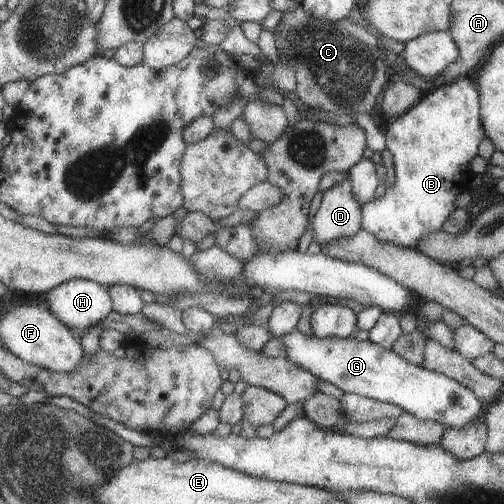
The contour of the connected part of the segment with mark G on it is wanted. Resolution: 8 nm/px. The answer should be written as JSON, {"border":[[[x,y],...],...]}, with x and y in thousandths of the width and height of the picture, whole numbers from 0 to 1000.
{"border":[[[591,655],[556,669],[569,688],[567,708],[593,724],[599,732],[613,736],[619,744],[671,768],[683,780],[704,780],[718,788],[728,788],[752,798],[772,800],[790,806],[804,817],[817,819],[819,825],[849,835],[867,835],[885,849],[917,851],[952,833],[958,798],[938,778],[913,758],[839,730],[837,724],[821,724],[806,716],[802,708],[788,706],[778,692],[762,692],[756,685],[746,685],[736,677],[710,677],[702,669],[692,671],[627,671],[605,667]]]}

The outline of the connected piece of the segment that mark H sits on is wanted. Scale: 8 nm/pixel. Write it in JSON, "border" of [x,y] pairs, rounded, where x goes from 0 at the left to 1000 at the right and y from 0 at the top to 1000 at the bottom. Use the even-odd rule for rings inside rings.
{"border":[[[145,554],[109,569],[95,583],[93,595],[99,615],[159,669],[171,665],[179,651],[202,641],[230,617],[218,571],[177,554]]]}

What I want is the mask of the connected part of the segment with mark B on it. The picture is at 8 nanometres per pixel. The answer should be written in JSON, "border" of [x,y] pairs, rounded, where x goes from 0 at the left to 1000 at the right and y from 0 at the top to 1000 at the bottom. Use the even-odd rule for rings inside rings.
{"border":[[[921,151],[899,167],[871,165],[865,175],[847,181],[835,204],[813,214],[804,228],[788,232],[766,258],[768,296],[782,310],[786,357],[768,373],[758,393],[744,393],[718,413],[716,446],[728,460],[756,480],[790,490],[829,496],[829,484],[853,464],[877,456],[877,444],[901,417],[901,397],[921,377],[937,373],[946,351],[933,337],[933,321],[948,310],[948,286],[966,270],[960,266],[960,242],[954,226],[954,183]]]}

